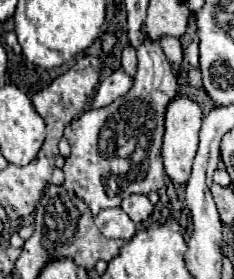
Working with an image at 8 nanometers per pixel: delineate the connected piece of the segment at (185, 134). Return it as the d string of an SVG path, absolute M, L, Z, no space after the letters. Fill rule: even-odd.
M180 94L166 108L164 132L164 170L174 184L186 184L198 148L202 112L194 100Z

